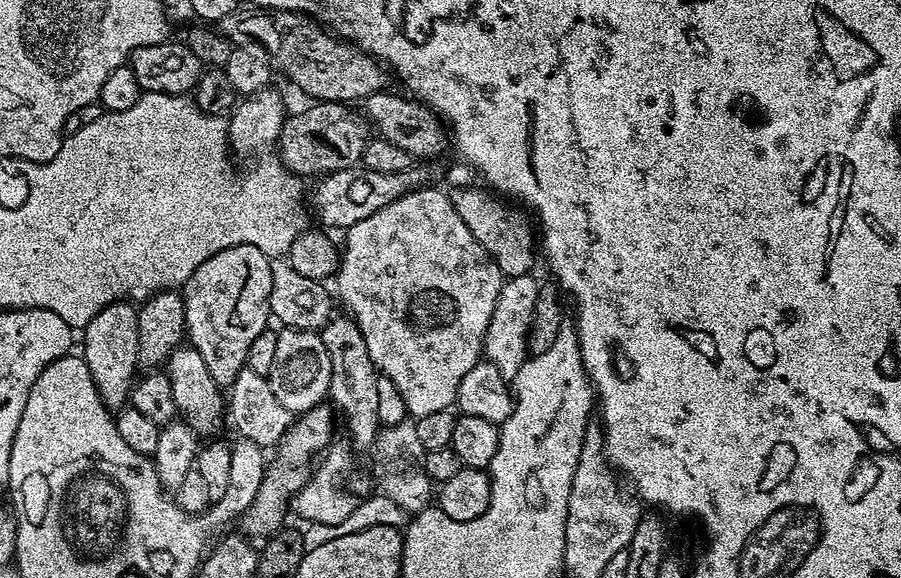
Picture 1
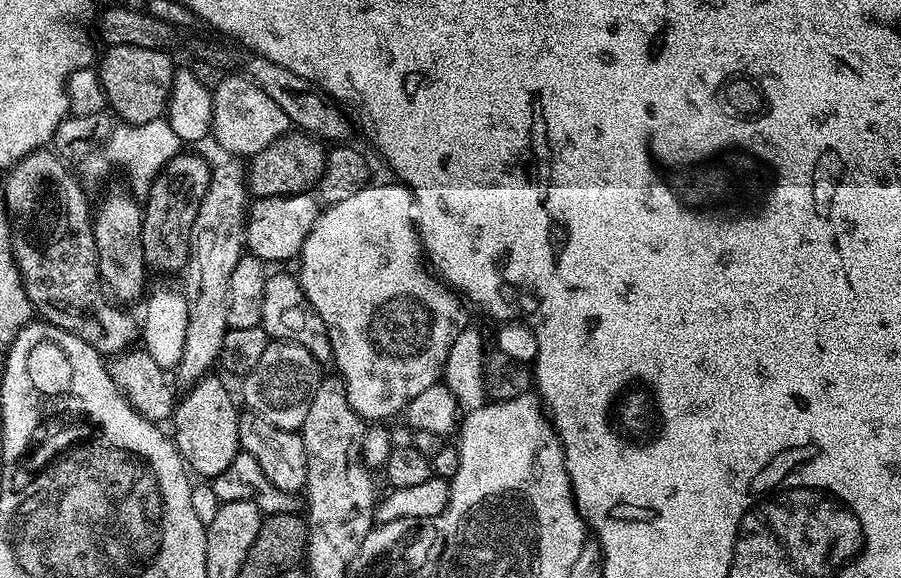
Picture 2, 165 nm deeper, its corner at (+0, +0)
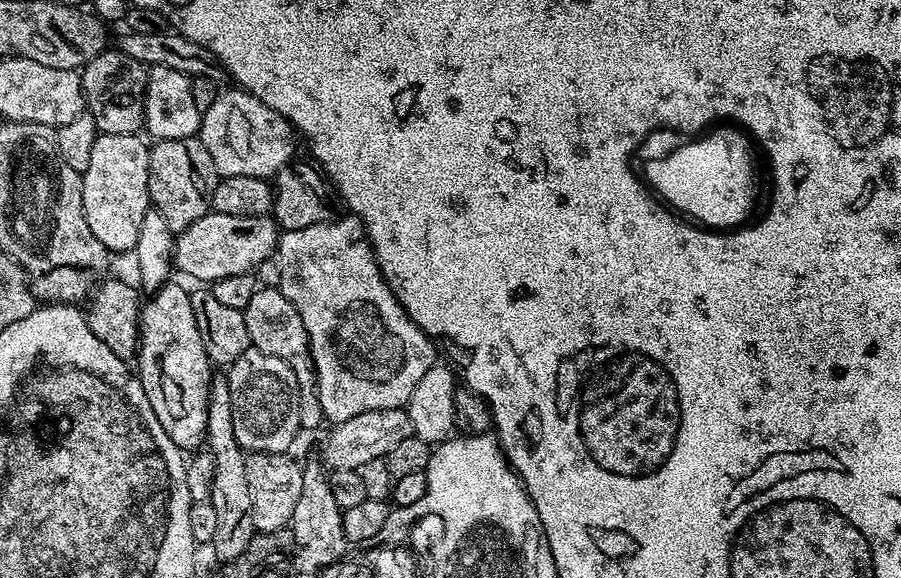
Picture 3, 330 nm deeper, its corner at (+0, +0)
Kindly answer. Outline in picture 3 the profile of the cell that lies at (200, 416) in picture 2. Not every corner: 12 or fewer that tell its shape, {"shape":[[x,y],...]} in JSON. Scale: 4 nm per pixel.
{"shape":[[189,289],[143,301],[134,360],[170,442],[208,439],[214,365]]}

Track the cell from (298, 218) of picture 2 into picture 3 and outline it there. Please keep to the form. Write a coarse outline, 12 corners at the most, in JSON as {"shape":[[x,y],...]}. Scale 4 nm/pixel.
{"shape":[[209,210],[174,240],[174,264],[211,282],[274,256],[271,215]]}

